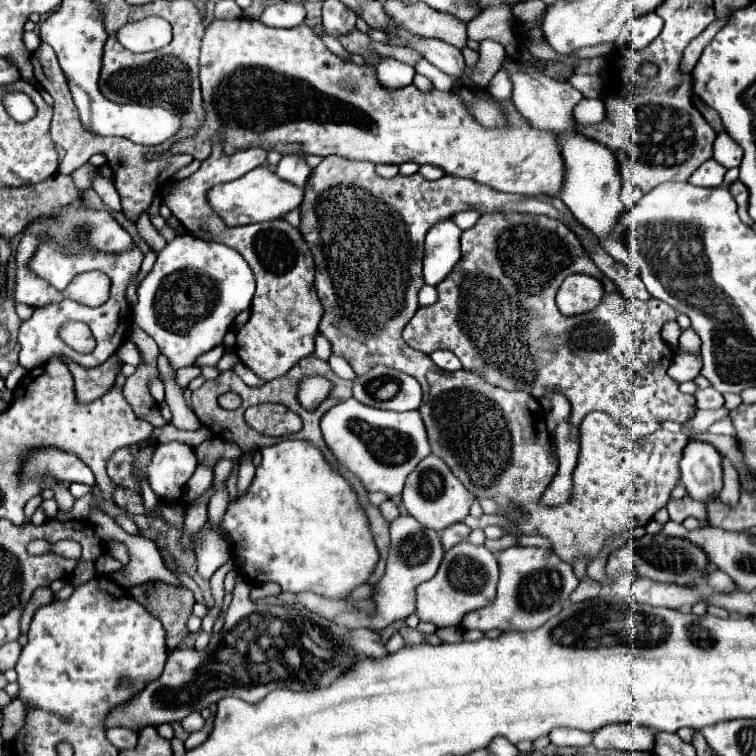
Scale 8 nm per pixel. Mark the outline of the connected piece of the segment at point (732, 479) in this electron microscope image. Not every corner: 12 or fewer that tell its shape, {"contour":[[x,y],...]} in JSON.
{"contour":[[724,459],[724,503],[738,503],[736,471]]}

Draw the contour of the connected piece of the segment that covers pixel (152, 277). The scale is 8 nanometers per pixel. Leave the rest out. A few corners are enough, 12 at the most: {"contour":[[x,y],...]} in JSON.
{"contour":[[174,237],[140,283],[136,327],[174,371],[250,307],[226,245]]}

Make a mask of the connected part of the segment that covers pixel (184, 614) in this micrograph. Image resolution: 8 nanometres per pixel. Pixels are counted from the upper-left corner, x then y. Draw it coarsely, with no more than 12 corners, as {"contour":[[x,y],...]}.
{"contour":[[162,581],[130,595],[166,629],[168,649],[188,637],[194,595]]}

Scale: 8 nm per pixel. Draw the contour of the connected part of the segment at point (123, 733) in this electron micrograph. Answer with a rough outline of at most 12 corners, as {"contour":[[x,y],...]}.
{"contour":[[126,727],[106,729],[116,749],[132,749],[138,731]]}

